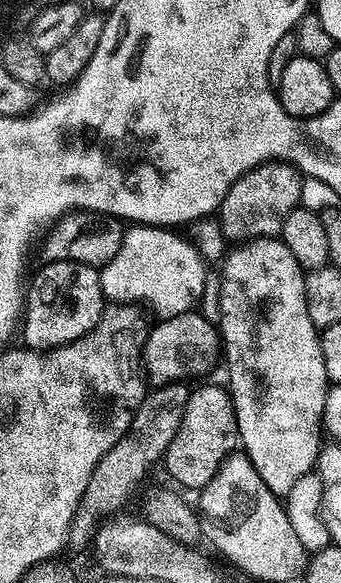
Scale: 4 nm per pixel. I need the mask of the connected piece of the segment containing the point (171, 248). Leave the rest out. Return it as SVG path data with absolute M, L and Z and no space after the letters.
M135 224L133 227L127 228L125 241L122 244L120 251L116 253L116 259L112 259L107 265L101 266L100 272L102 275L102 293L106 297L107 302L118 303L114 301L123 301L124 304L130 305L147 305L152 312L155 313L155 318L161 319L164 317L175 317L181 313L189 313L195 308L194 305L202 297L202 292L206 289L206 269L208 269L207 262L203 261L201 255L198 253L198 246L194 244L193 240L181 237L181 232L175 231L170 227L159 227L156 225L139 225Z

